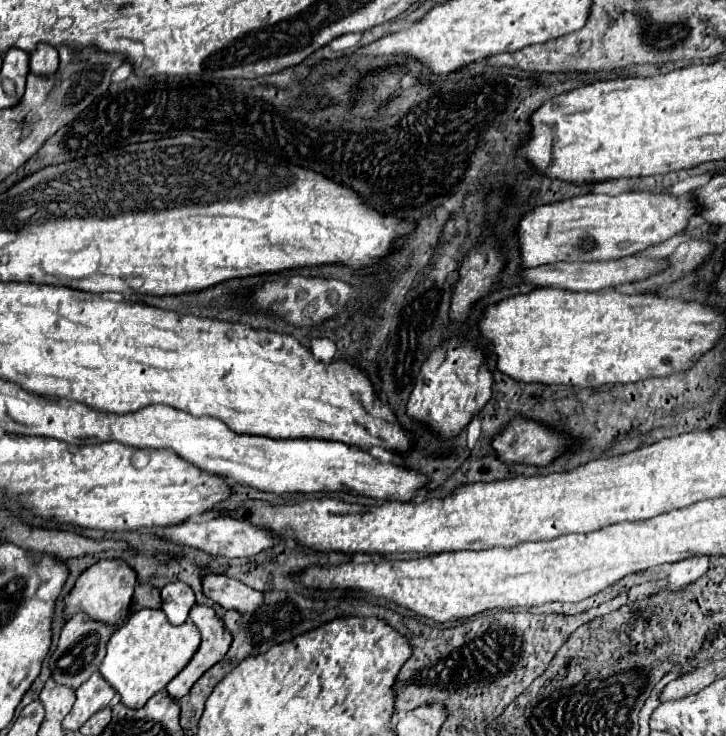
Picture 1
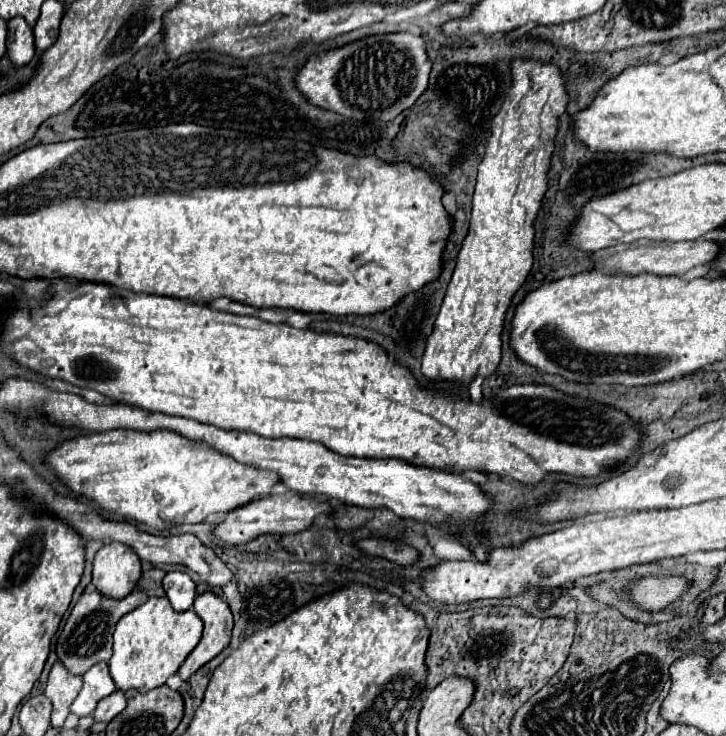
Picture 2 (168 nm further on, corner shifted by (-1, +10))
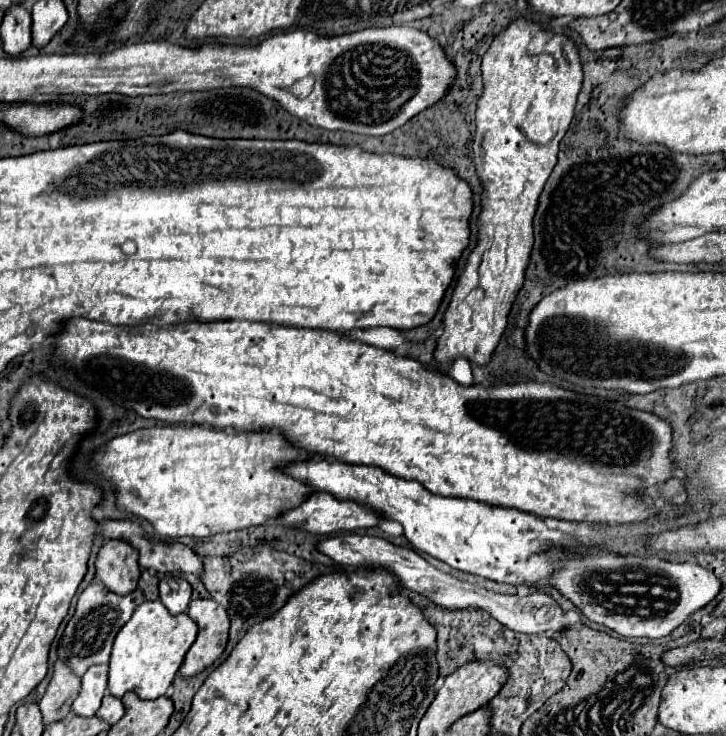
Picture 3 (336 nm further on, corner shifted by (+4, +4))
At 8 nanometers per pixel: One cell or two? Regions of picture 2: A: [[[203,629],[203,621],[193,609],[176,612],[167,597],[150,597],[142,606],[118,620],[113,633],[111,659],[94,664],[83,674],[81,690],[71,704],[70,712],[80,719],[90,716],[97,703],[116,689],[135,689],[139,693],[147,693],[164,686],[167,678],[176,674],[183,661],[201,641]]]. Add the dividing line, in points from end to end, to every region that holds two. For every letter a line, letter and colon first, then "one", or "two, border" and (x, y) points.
A: two, border (108, 661), (109, 672), (116, 688)

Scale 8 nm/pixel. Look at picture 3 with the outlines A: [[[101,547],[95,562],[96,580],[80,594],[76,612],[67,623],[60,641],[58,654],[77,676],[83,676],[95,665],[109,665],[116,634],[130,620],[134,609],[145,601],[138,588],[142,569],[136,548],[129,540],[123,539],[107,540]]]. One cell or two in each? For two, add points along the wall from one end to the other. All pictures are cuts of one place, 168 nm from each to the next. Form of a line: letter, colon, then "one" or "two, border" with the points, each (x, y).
A: two, border (96, 580), (98, 579), (106, 588), (120, 595), (138, 588)

